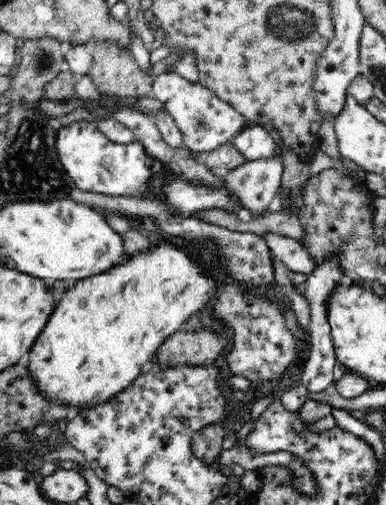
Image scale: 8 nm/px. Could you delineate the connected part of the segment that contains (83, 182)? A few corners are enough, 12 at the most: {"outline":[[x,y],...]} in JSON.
{"outline":[[95,122],[57,130],[56,152],[81,191],[144,196],[164,166],[140,141]]}

